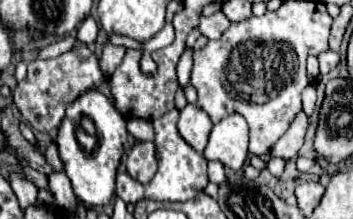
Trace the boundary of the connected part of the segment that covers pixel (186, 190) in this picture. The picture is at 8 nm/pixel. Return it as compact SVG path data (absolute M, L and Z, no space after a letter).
M173 109L165 113L163 117L153 121L155 127L155 145L159 151L159 169L155 177L147 184L135 181L127 172L118 173L116 177L116 194L125 203L137 203L139 199L153 199L163 203L175 203L175 201L187 201L193 199L199 191L203 191L209 183L207 179L207 161L201 153L197 153L193 147L189 147L183 137L177 133L177 117L179 111Z

